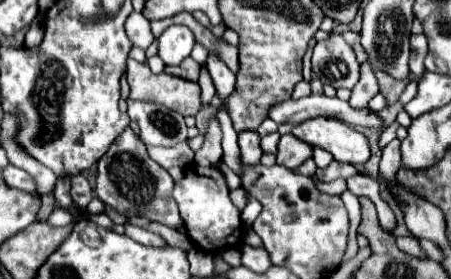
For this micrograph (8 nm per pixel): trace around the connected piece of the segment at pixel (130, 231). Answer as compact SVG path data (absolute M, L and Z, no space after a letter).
M126 225L126 235L130 235L134 241L138 241L138 243L141 243L145 246L166 246L166 243L159 235L149 231L140 231L140 229L138 229L138 227L134 227L134 225Z

